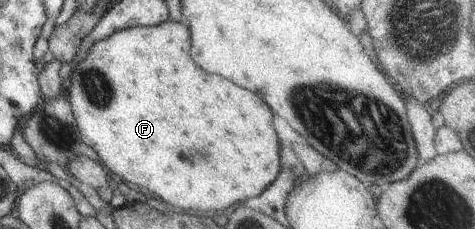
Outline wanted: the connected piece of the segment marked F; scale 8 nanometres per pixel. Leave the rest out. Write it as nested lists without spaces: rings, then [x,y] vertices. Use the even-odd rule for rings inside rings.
[[[167,20],[156,26],[137,26],[134,28],[125,28],[113,32],[110,36],[92,43],[86,56],[81,58],[72,69],[69,78],[69,88],[64,91],[67,101],[71,106],[73,117],[83,143],[86,143],[111,173],[121,177],[123,182],[137,185],[141,189],[147,189],[149,193],[157,195],[159,200],[166,204],[171,203],[179,209],[193,209],[193,211],[213,211],[213,209],[231,210],[244,203],[249,198],[257,197],[270,183],[273,183],[281,168],[281,159],[279,158],[280,141],[275,133],[275,127],[271,123],[271,111],[269,107],[257,97],[255,93],[241,89],[233,85],[231,81],[211,75],[203,71],[201,67],[195,65],[195,61],[189,57],[189,29],[182,22]]]

